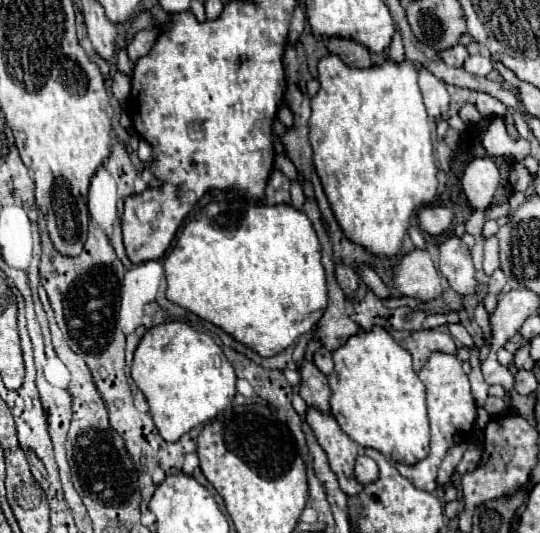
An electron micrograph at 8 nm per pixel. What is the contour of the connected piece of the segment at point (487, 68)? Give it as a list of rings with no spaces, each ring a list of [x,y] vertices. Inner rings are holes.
[[[477,53],[477,55],[471,55],[465,63],[465,71],[473,73],[473,75],[489,75],[491,71],[495,69],[495,61],[491,55],[483,55],[483,53]]]

